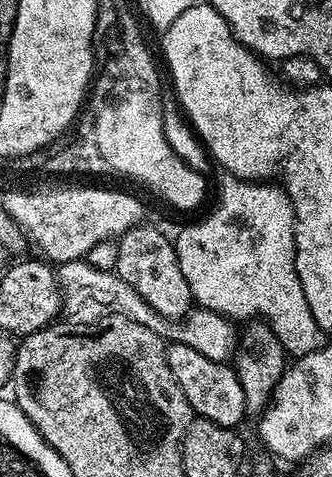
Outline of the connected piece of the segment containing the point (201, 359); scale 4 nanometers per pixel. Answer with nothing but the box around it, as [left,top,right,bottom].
[165,342,248,429]

